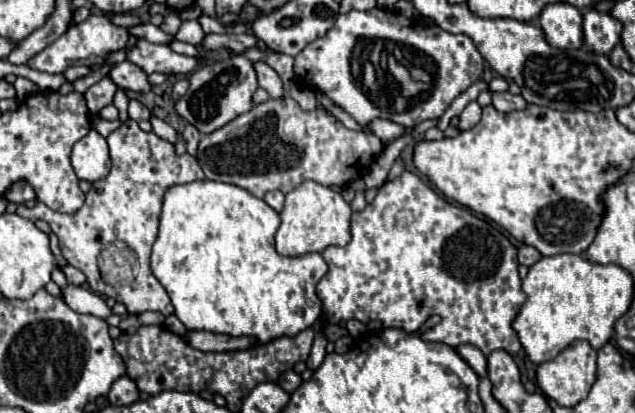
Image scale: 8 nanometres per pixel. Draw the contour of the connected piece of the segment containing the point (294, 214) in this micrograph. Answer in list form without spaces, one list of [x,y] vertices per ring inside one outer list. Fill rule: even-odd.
[[[305,181],[293,191],[285,195],[285,205],[281,215],[281,227],[275,235],[277,241],[277,253],[297,257],[305,253],[321,253],[329,245],[345,247],[351,239],[349,221],[351,221],[351,207],[341,197],[341,193],[333,191],[331,187],[319,185],[315,181]]]

